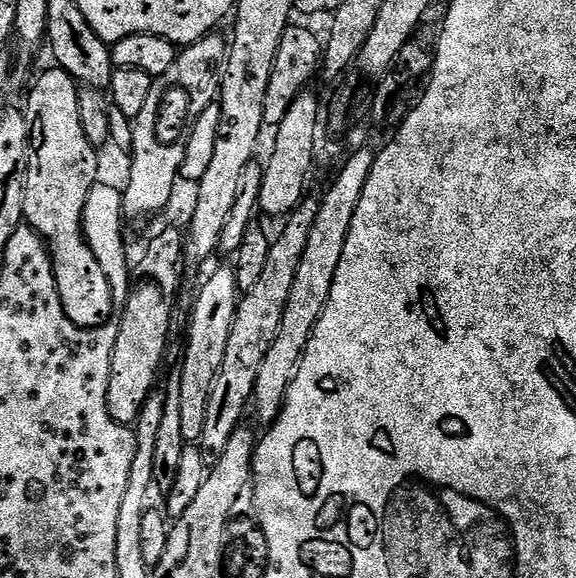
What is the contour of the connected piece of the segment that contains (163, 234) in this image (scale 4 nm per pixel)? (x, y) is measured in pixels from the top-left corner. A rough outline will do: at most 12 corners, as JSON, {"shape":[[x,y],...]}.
{"shape":[[162,229],[117,318],[106,406],[133,426],[170,343],[184,233]]}

